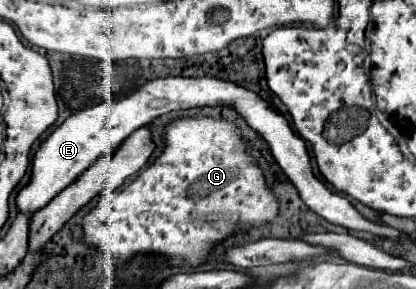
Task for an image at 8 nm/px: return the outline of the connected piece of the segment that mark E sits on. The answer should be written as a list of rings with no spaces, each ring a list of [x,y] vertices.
[[[158,77],[148,83],[144,83],[138,91],[132,95],[126,95],[118,101],[106,101],[92,107],[86,107],[82,111],[76,111],[70,115],[60,127],[56,127],[38,147],[34,159],[32,159],[32,177],[30,183],[18,193],[16,203],[18,211],[38,211],[48,201],[52,201],[64,187],[68,187],[84,169],[90,167],[100,155],[112,153],[132,131],[136,131],[142,125],[152,123],[156,117],[170,113],[170,111],[182,111],[192,107],[232,107],[246,123],[252,127],[268,145],[276,159],[276,163],[282,167],[286,177],[294,183],[298,189],[302,201],[320,217],[334,225],[342,225],[346,229],[354,231],[370,231],[380,237],[398,239],[400,233],[386,225],[376,225],[368,219],[364,219],[354,205],[348,201],[348,197],[342,197],[338,193],[332,193],[322,181],[318,181],[312,175],[310,169],[310,157],[306,151],[306,143],[302,137],[298,137],[286,117],[278,113],[268,101],[258,97],[254,91],[248,91],[236,83],[214,79],[214,77]]]

